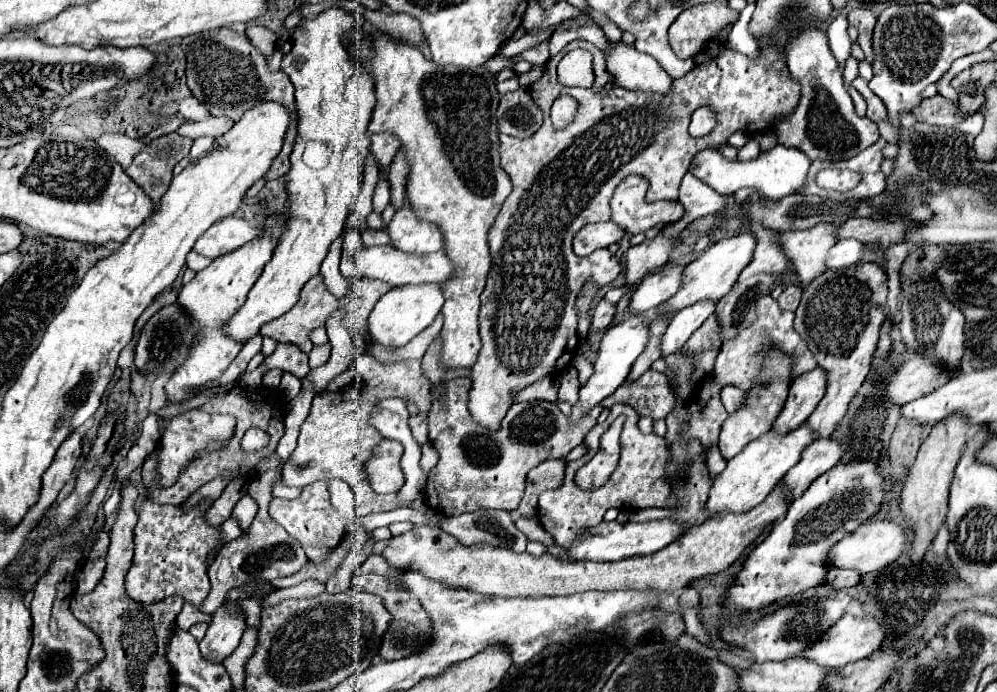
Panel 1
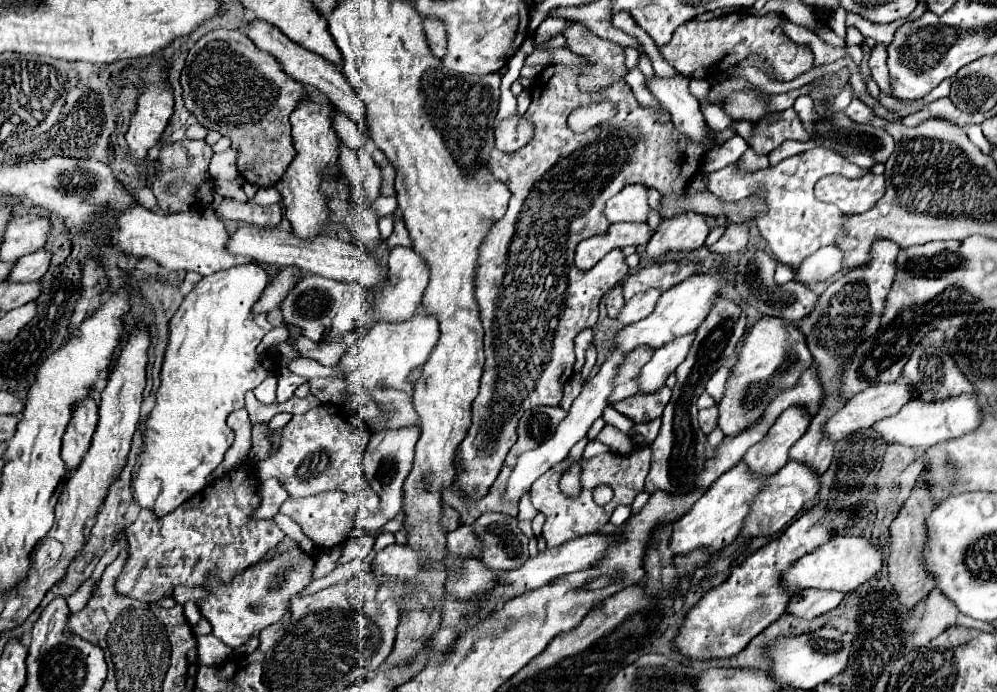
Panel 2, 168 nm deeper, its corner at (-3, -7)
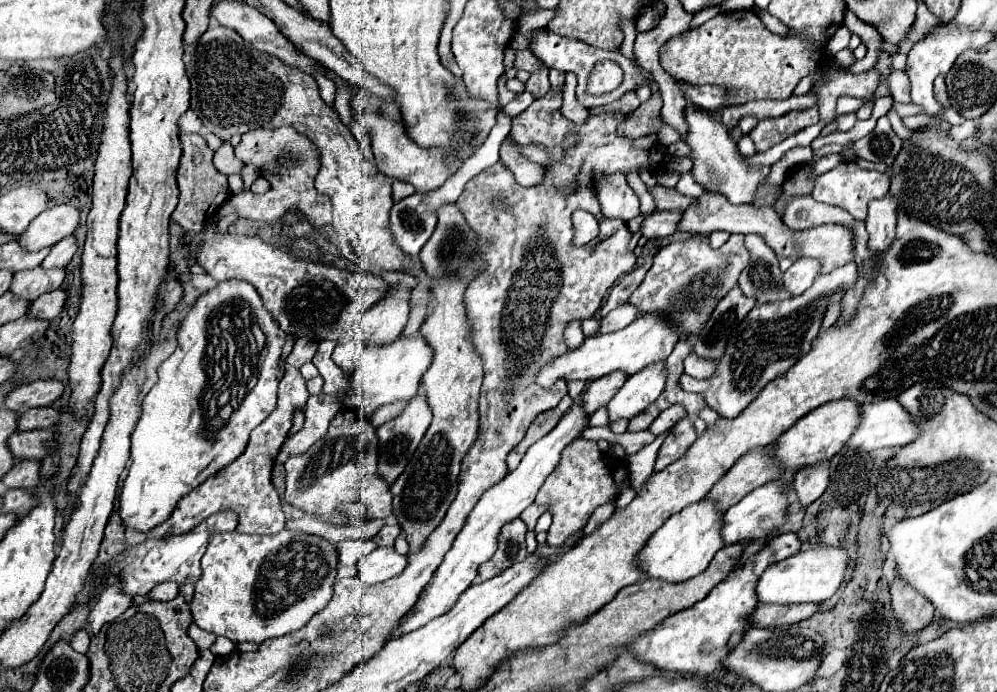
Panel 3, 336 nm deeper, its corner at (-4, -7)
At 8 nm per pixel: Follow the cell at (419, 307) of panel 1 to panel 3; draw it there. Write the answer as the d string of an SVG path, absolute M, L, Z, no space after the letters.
M421 333L415 335L401 335L393 343L383 345L371 345L367 351L363 351L355 373L353 373L353 395L347 399L349 407L355 407L363 411L365 415L371 415L377 407L393 401L409 401L417 395L421 375L431 365L433 351L427 347L427 341Z

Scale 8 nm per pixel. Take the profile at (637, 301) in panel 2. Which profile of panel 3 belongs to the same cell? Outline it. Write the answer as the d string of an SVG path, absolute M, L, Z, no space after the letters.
M631 303L619 305L617 309L613 309L607 317L601 319L601 329L599 333L611 333L611 331L619 331L625 329L629 323L633 323L639 317L639 309Z

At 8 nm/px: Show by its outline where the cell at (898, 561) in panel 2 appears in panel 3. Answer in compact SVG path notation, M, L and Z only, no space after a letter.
M899 575L891 581L891 605L893 613L903 623L905 633L917 633L923 627L927 627L933 619L935 607L931 607L931 601L919 595L915 587L907 587Z

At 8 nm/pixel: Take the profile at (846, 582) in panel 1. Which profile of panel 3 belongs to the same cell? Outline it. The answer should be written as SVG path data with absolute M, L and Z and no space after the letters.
M759 603L751 621L755 627L779 627L793 625L813 617L821 609L821 603L793 603L793 605L763 605Z

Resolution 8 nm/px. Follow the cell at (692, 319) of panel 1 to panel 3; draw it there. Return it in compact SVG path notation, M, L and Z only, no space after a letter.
M665 361L653 363L651 367L645 367L643 371L631 375L621 391L609 401L609 421L615 421L619 417L631 419L639 411L645 411L661 393L665 387Z

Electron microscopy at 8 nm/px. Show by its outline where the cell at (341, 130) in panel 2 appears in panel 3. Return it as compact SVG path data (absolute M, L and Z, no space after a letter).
M315 73L315 79L317 79L317 85L319 85L319 91L321 91L323 101L333 107L333 103L335 103L335 83L331 79L319 75L319 73Z

